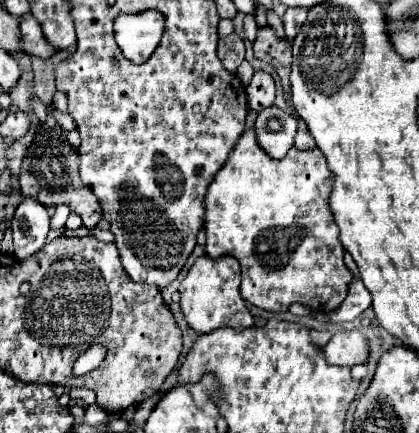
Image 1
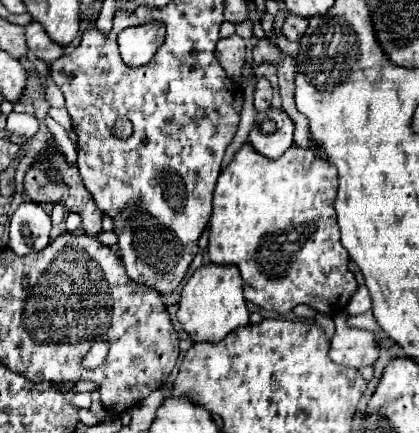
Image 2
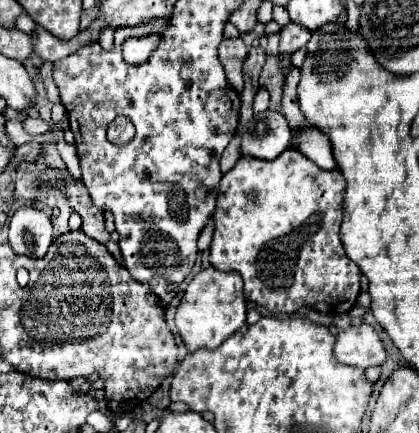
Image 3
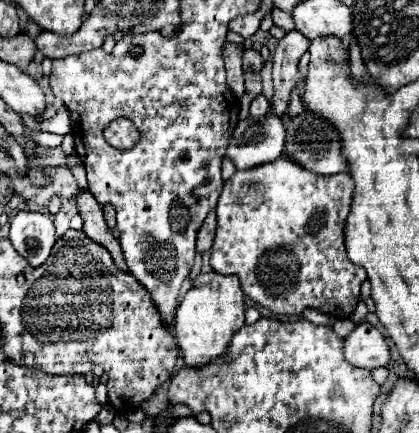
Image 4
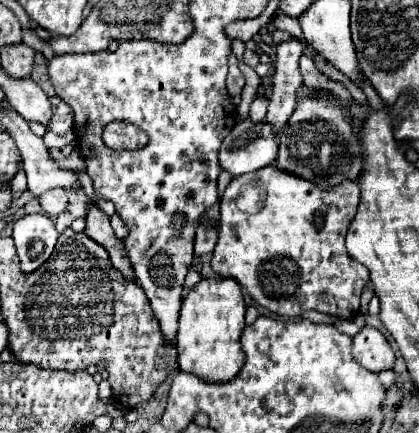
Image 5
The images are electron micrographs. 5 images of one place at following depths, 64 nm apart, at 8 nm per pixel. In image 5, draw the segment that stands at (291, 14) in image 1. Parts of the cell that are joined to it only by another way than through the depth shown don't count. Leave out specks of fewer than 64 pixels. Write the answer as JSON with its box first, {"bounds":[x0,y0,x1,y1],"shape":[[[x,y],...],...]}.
{"bounds":[266,38,306,130],"shape":[[[290,38],[278,44],[276,64],[274,64],[274,78],[272,78],[272,96],[266,120],[276,124],[280,130],[290,114],[296,108],[296,88],[302,84],[302,74],[298,68],[298,60],[306,50],[306,42],[300,38]]]}

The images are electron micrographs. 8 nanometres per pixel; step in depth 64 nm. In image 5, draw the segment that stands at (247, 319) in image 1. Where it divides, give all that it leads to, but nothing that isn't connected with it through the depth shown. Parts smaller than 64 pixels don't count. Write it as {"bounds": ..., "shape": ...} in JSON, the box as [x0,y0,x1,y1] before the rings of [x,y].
{"bounds":[178,278,244,380],"shape":[[[202,278],[182,300],[178,318],[178,366],[204,380],[230,380],[240,372],[244,354],[240,352],[240,332],[244,328],[244,298],[240,284],[232,278]]]}

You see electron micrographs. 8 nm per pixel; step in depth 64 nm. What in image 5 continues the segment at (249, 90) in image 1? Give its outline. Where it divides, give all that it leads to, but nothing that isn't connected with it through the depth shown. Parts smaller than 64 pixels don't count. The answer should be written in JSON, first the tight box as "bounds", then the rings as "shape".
{"bounds":[250,96,268,120],"shape":[[[258,96],[252,106],[250,106],[250,118],[252,120],[264,120],[266,116],[266,108],[268,108],[268,100],[264,96]]]}

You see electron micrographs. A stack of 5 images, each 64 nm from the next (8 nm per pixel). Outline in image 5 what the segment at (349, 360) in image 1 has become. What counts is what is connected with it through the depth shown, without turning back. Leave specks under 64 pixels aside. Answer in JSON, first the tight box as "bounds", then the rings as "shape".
{"bounds":[352,326,394,372],"shape":[[[364,326],[356,336],[352,336],[352,356],[370,372],[388,370],[394,366],[394,352],[388,340],[372,326]]]}

